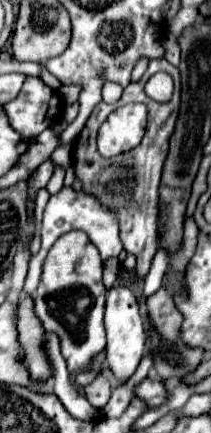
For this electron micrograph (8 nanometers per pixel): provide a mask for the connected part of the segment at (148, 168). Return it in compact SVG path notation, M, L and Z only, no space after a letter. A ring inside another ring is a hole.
M165 57L161 59L153 59L149 63L149 69L145 71L145 75L137 81L137 83L129 83L123 89L123 95L117 103L107 105L107 103L99 103L89 121L85 123L83 129L87 129L87 133L81 133L73 145L73 167L77 177L83 181L83 191L95 195L101 203L105 203L107 207L115 209L119 213L119 227L121 227L121 241L127 253L137 257L137 265L135 265L135 275L139 279L145 279L151 267L151 261L157 253L157 197L159 197L159 181L161 181L161 171L163 171L163 163L165 163L165 155L169 151L169 135L173 133L175 121L177 121L177 111L179 111L179 91L181 91L181 81L179 81L179 69L173 67ZM157 71L167 71L173 81L175 81L175 91L171 101L167 103L157 103L153 99L149 99L145 95L145 83L151 75L155 75ZM131 101L141 101L147 105L149 109L149 123L147 123L147 131L143 141L139 143L139 147L115 157L115 159L105 159L99 155L97 151L97 131L101 127L101 123L107 119L109 111L131 103Z

